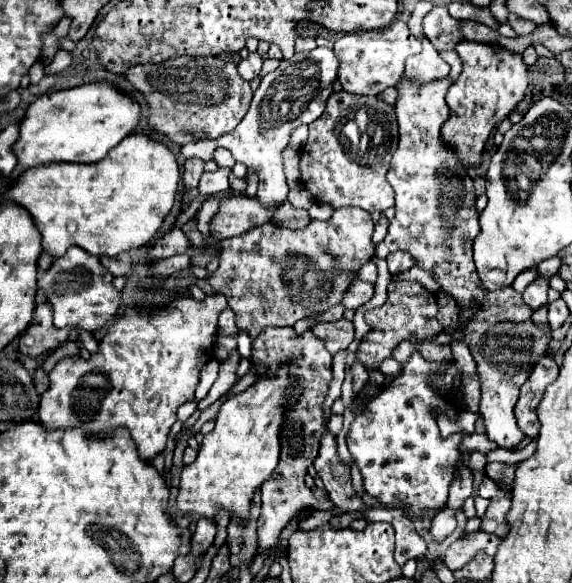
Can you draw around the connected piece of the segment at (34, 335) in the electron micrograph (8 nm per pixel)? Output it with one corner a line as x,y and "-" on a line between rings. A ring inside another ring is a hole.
43,303
37,305
35,317
31,327
19,339
19,353
31,359
47,355
55,351
61,343
67,341
69,329
55,329
53,327
53,309
51,305

